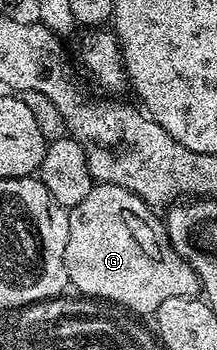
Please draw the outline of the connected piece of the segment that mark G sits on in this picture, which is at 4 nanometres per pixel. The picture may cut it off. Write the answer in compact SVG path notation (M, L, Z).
M95 183L89 197L67 212L69 237L65 245L65 265L70 286L75 286L80 296L118 305L139 317L154 316L161 301L169 301L169 297L198 296L201 288L197 273L173 249L164 220L155 215L158 214L145 201L141 201L141 197L123 187Z

